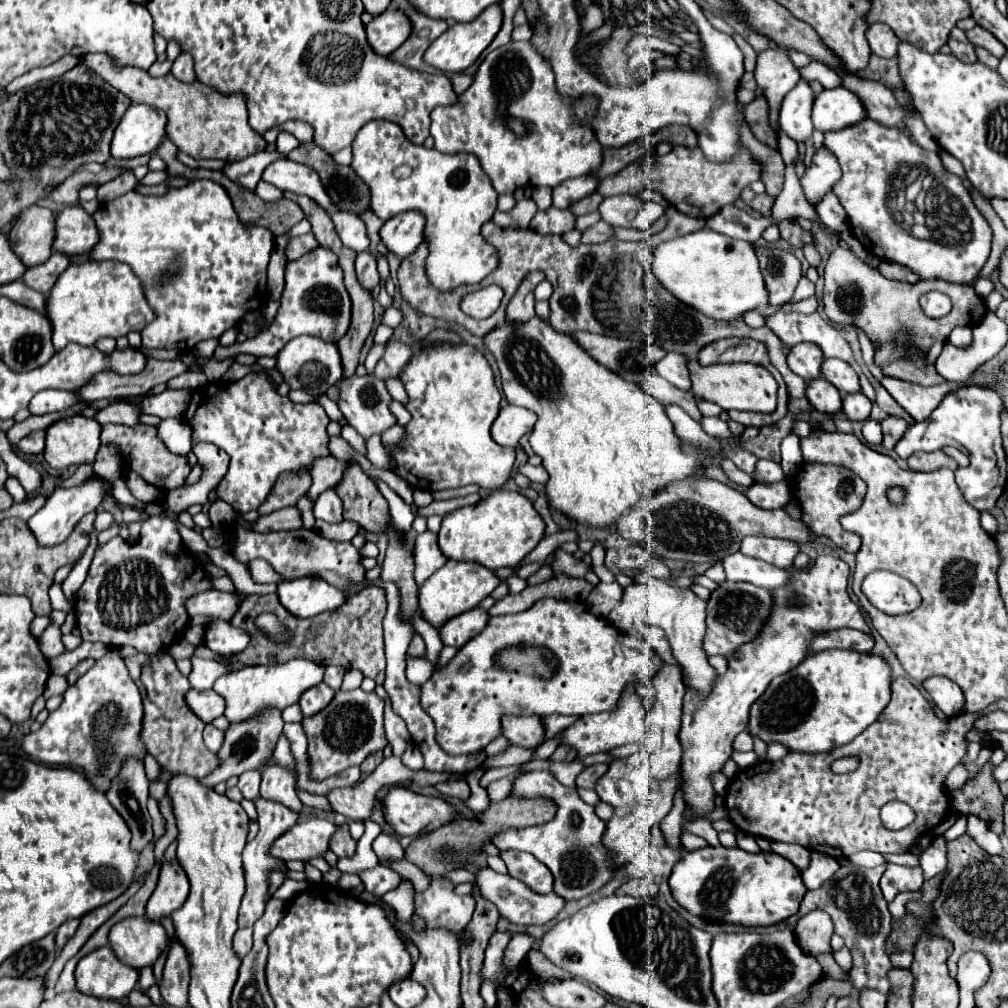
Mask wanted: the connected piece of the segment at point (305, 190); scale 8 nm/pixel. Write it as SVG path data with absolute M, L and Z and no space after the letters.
M277 160L263 170L261 178L265 182L277 186L279 190L291 190L295 194L309 196L325 210L331 208L331 200L327 198L327 192L323 190L319 176L315 174L315 170L311 170L303 164L297 164L291 160Z

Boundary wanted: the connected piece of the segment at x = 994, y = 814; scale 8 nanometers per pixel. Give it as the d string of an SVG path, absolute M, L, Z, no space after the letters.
M985 766L973 780L969 780L961 790L951 792L951 804L955 812L961 814L977 814L979 818L993 820L991 830L999 836L1003 834L1001 824L1001 808L1003 796L999 792L999 784L993 776L993 766Z

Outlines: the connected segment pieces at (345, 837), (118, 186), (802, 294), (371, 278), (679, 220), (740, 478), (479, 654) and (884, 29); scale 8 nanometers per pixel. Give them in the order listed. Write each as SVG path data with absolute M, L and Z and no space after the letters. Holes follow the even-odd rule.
M341 824L341 826L337 826L339 830L331 836L331 840L329 840L329 850L331 852L335 852L337 854L337 858L351 858L353 854L355 854L355 848L357 848L357 842L351 838L351 834L349 834L349 828L347 828L347 824Z
M125 172L125 174L101 184L99 190L97 190L97 200L99 202L109 202L109 200L133 190L137 184L139 184L139 180L133 176L133 172Z
M803 276L803 278L799 280L799 284L797 284L797 288L795 288L795 294L793 294L791 302L799 302L799 300L809 298L809 296L813 296L813 294L815 294L815 286Z
M361 252L355 260L355 270L359 282L371 290L375 284L379 284L379 272L377 272L377 256L373 252Z
M669 206L669 208L665 210L665 214L667 214L667 228L657 234L657 244L665 242L665 240L671 240L671 238L675 238L675 236L687 234L687 232L695 232L695 230L705 228L705 220L679 214L673 206Z
M725 458L723 462L721 462L721 468L723 468L723 472L725 472L725 476L731 480L731 482L735 482L735 484L739 484L739 486L750 487L754 480L743 470L739 470L729 458Z
M541 598L537 600L529 610L525 612L517 612L517 614L505 614L505 616L491 616L487 620L487 626L475 636L471 638L463 648L459 648L457 656L449 662L449 666L445 666L443 670L437 670L429 682L423 684L421 690L421 706L423 710L433 718L435 728L437 728L437 744L451 756L459 756L459 754L471 754L471 752L479 752L483 750L491 740L495 740L501 734L499 728L499 720L503 714L515 714L515 716L549 716L549 714L565 714L565 716L585 716L585 714L593 714L593 712L611 712L617 708L621 694L625 692L625 688L629 684L647 684L651 686L653 676L659 672L659 668L663 666L661 658L657 656L657 652L645 642L645 640L637 640L631 638L619 630L615 630L615 626L611 626L609 622L589 614L583 606L583 602L575 602L575 600L555 600L555 598ZM515 672L527 672L527 682L523 684L513 684L513 674Z
M875 22L867 28L867 42L873 54L895 54L895 46L899 44L899 38L887 24Z

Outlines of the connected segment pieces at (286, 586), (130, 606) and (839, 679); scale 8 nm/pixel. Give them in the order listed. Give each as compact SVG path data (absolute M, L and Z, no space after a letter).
M297 578L279 584L279 600L297 618L311 618L339 608L347 594L321 578Z
M207 442L193 446L193 454L203 468L201 478L193 486L181 486L165 494L165 518L147 518L135 544L115 536L105 546L97 548L87 580L75 598L75 616L83 640L103 642L107 648L133 646L137 652L149 656L149 662L143 664L141 672L141 682L147 690L147 698L143 700L145 716L141 736L147 752L171 774L203 778L203 774L209 774L215 768L215 754L203 746L201 732L205 722L191 718L191 710L183 704L183 694L191 686L177 670L175 660L169 654L169 646L175 644L187 628L189 616L185 602L199 592L211 590L213 584L199 558L183 548L175 520L181 510L207 500L209 492L227 472L227 454Z
M823 650L797 668L773 678L767 692L751 706L749 732L765 742L781 742L795 752L827 752L851 742L871 726L891 700L891 666L875 654Z

